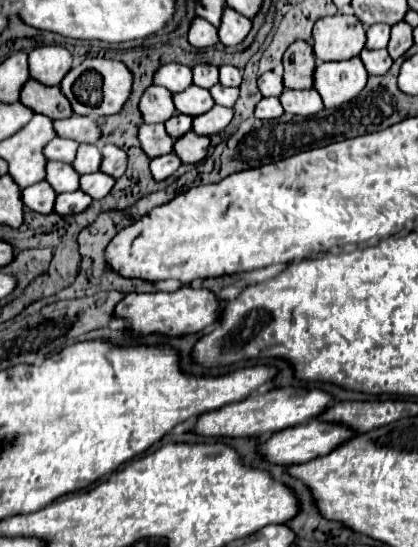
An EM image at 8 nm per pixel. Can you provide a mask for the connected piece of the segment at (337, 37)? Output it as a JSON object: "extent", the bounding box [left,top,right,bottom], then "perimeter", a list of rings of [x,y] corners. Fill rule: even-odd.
{"extent":[313,16,365,60],"perimeter":[[[327,16],[313,26],[313,54],[317,60],[349,60],[365,46],[365,28],[355,16]]]}

